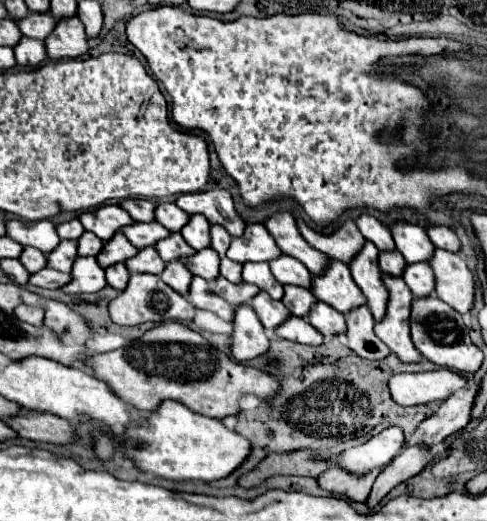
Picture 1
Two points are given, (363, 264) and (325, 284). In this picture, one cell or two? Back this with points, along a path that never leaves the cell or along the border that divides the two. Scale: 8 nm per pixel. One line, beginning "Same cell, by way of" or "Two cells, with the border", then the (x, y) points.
Two cells, with the border (349, 266), (352, 277), (356, 282), (356, 285), (358, 285), (359, 290), (362, 290), (362, 293), (366, 296), (367, 306)

